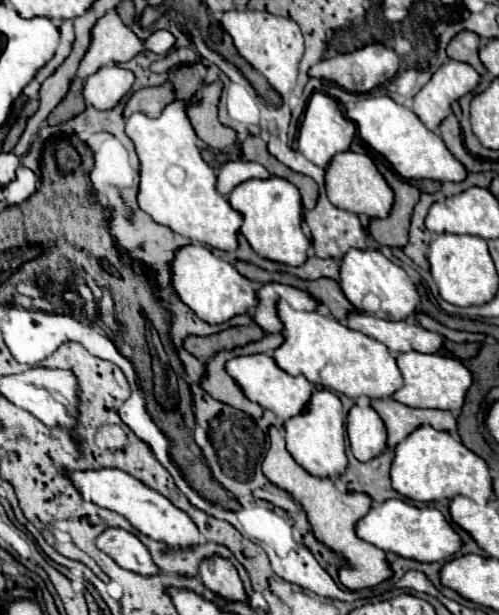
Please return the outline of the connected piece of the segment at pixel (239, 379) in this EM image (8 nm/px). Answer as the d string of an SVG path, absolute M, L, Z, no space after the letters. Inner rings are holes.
M257 353L257 355L245 355L245 357L233 357L225 365L227 373L233 377L233 381L241 387L245 397L249 401L259 403L265 409L271 409L277 417L289 419L303 411L305 403L309 401L313 393L313 385L303 375L289 375L283 369L277 367L273 357L269 353Z

